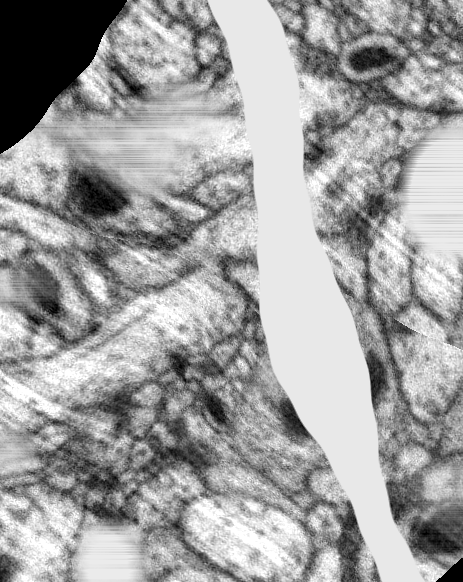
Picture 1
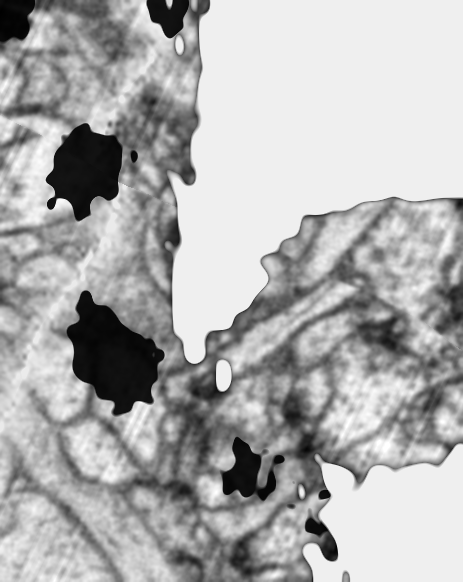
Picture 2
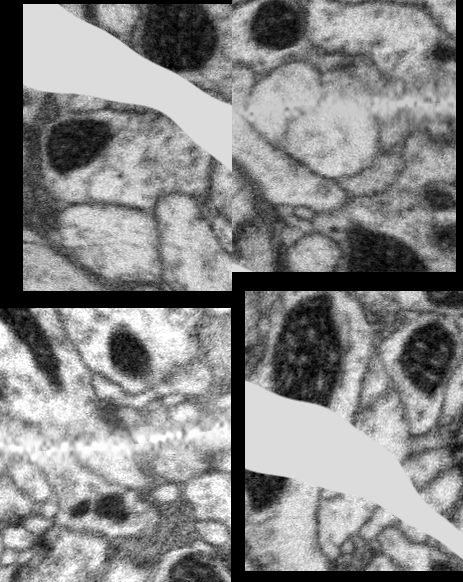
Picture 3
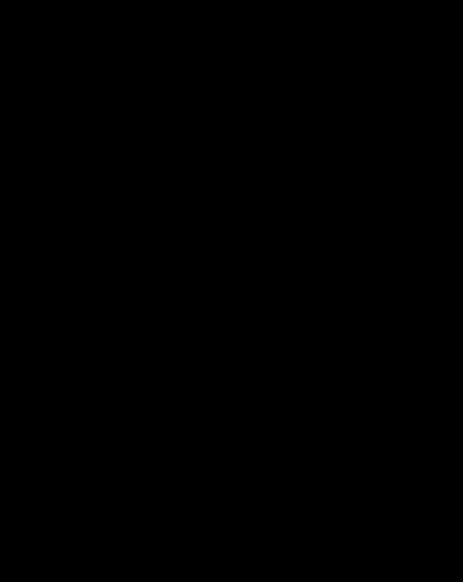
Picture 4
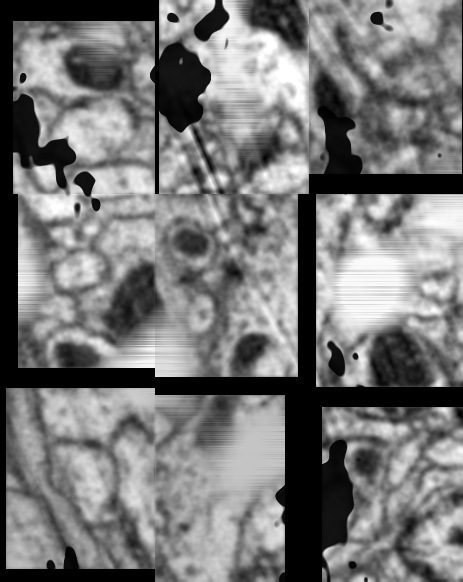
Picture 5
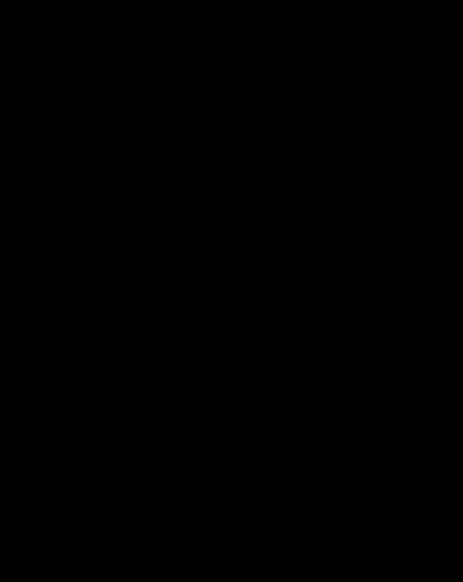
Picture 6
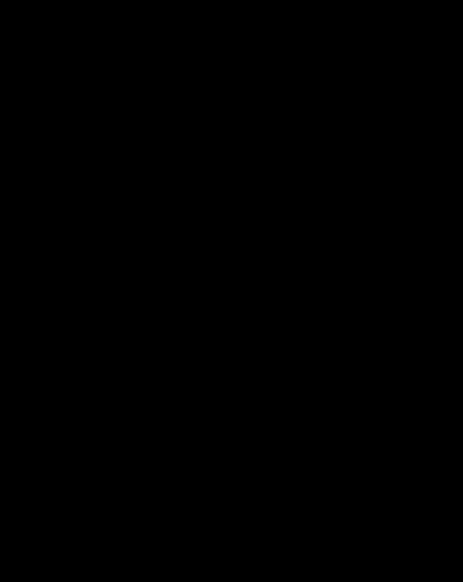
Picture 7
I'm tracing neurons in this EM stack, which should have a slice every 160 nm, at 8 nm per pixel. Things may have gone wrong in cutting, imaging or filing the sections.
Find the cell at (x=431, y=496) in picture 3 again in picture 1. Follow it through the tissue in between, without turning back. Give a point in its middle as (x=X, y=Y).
(x=321, y=33)

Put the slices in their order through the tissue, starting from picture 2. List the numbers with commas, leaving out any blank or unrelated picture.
2, 1, 5, 3

